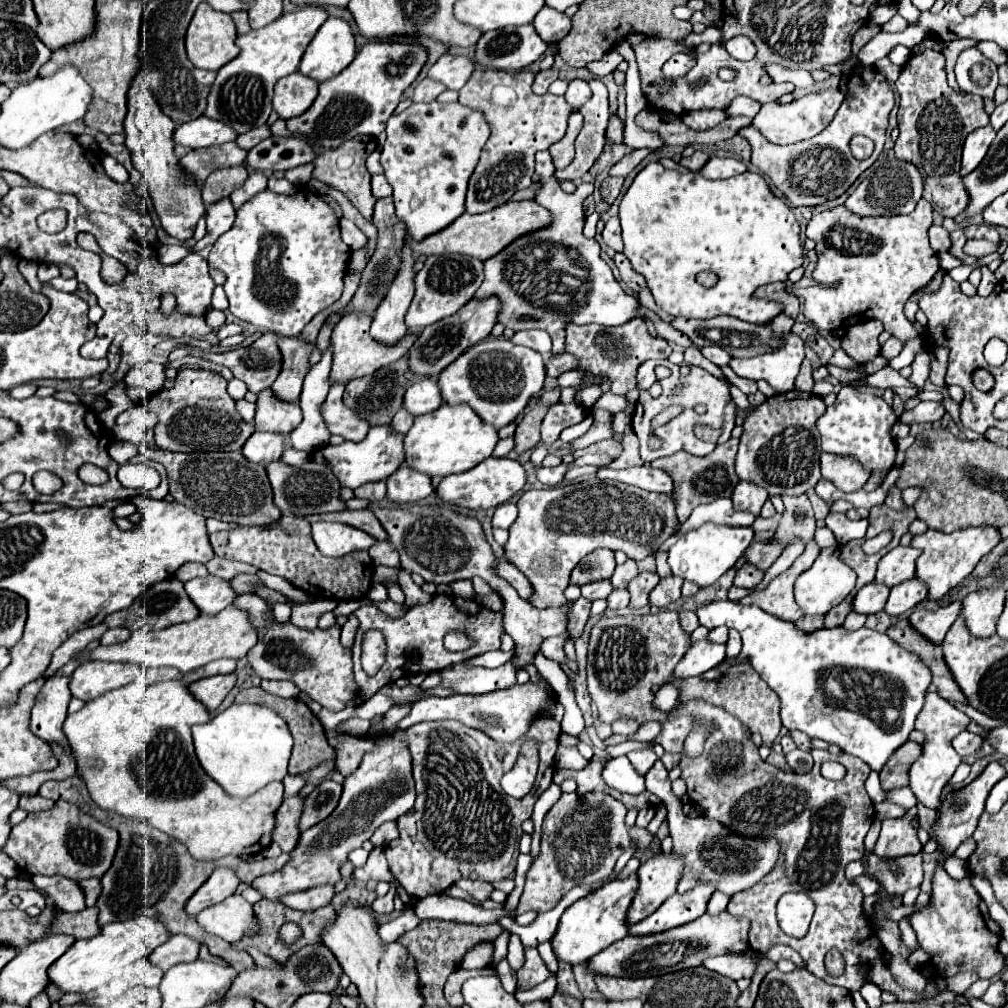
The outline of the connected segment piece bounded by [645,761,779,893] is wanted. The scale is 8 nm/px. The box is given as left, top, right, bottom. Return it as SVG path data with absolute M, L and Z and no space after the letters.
M657 761L651 771L645 775L645 785L651 793L655 793L663 805L669 809L667 821L669 831L673 835L673 849L685 857L685 873L679 881L677 893L685 893L693 889L697 883L711 883L723 893L739 893L753 887L761 881L777 863L779 859L779 841L775 837L761 839L761 837L743 837L721 825L719 821L707 817L687 819L681 809L681 799L671 791L669 771Z

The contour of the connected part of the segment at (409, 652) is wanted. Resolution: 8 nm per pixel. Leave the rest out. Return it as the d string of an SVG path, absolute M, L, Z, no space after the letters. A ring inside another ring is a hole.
M435 595L429 603L415 605L411 609L407 609L407 613L399 619L393 619L393 617L385 615L383 611L379 611L373 605L363 605L355 613L357 613L357 619L359 619L359 629L357 629L355 643L353 643L351 651L353 651L353 665L355 665L355 681L361 687L361 699L363 701L373 697L381 687L397 681L403 675L433 673L433 671L449 667L451 663L455 665L455 663L467 661L471 657L477 657L485 651L499 649L501 647L501 635L505 633L501 611L491 611L487 607L481 607L475 599L463 599L463 597L457 597L457 595ZM371 627L379 629L387 639L387 661L375 677L367 677L367 673L363 671L361 661L359 661L359 657L361 657L361 637ZM451 629L465 629L475 639L475 645L467 651L461 651L461 653L447 651L443 647L443 637Z

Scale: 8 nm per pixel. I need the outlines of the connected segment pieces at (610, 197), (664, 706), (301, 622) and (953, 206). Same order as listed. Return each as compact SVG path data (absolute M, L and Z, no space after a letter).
M607 177L603 183L601 183L601 199L607 203L607 205L611 205L615 199L617 199L617 195L621 193L621 187L623 187L623 177Z
M672 684L662 686L655 695L654 704L662 711L669 711L673 708L678 697L679 690Z
M317 599L313 603L299 603L299 605L293 605L293 615L291 615L291 621L299 627L309 627L309 629L315 629L317 627L317 619L319 615L325 613L325 611L333 611L339 603L337 600L331 599Z
M937 51L911 57L895 81L895 87L901 95L897 113L901 133L895 143L895 157L917 165L925 181L923 199L927 199L933 209L941 211L943 217L957 217L969 205L969 193L959 175L963 141L977 127L989 125L983 99L971 93L959 95L947 85L945 57Z

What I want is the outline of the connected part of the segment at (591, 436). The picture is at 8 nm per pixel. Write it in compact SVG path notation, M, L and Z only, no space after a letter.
M597 409L597 411L593 411L593 417L595 417L595 421L593 421L591 429L589 429L581 439L573 441L573 447L575 447L575 449L585 449L587 445L591 445L591 443L595 443L595 441L611 439L611 437L613 437L613 427L611 427L611 423L613 423L613 413L609 413L609 411L605 411L605 409Z

